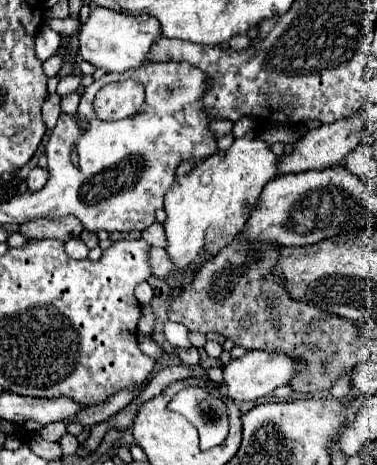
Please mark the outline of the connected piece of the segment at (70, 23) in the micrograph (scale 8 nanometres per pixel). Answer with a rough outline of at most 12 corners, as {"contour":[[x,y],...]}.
{"contour":[[52,18],[47,22],[58,34],[70,36],[78,28],[78,18]]}

